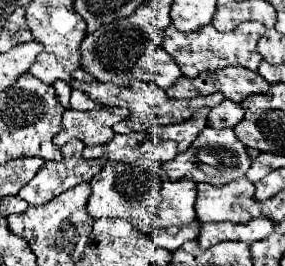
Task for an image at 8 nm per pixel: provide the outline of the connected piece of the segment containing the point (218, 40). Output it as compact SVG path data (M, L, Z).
M246 21L240 23L234 31L220 33L214 29L214 25L200 27L194 33L180 33L174 25L168 25L164 29L164 49L166 53L178 63L180 71L186 77L200 75L202 71L220 71L228 65L242 65L252 71L258 69L258 63L262 63L262 55L258 53L258 39L264 35L264 25L260 21Z

